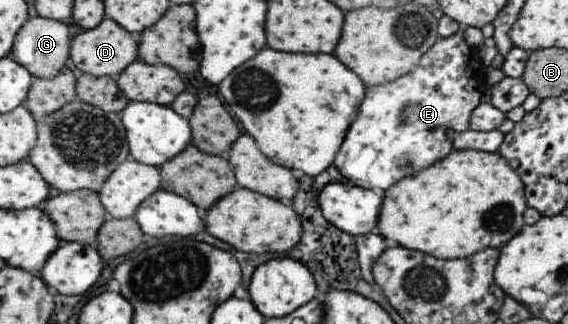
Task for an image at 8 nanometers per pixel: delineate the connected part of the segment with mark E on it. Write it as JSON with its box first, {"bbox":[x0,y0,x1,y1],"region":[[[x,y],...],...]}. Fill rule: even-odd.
{"bbox":[333,29,486,192],"region":[[[462,29],[448,37],[439,37],[413,69],[390,82],[365,87],[364,96],[357,106],[357,114],[344,133],[340,148],[333,158],[338,172],[357,187],[383,192],[402,177],[416,174],[451,152],[454,134],[468,130],[468,117],[480,102],[486,90],[485,67],[475,55],[475,49],[464,41]]]}

